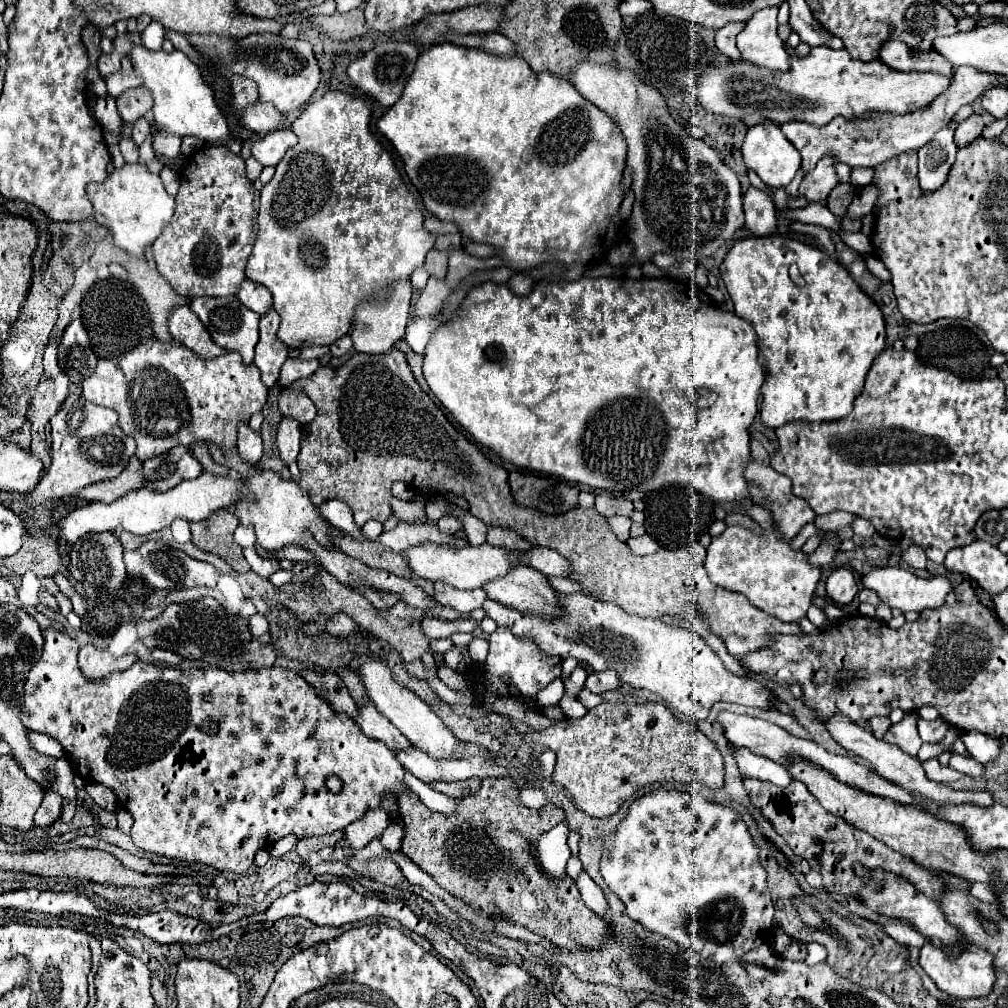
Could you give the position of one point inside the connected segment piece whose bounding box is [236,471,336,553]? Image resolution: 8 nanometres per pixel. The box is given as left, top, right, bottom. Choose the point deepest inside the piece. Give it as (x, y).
(282, 512)

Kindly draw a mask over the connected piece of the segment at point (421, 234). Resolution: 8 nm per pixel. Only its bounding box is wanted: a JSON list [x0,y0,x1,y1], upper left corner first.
[246,91,436,347]

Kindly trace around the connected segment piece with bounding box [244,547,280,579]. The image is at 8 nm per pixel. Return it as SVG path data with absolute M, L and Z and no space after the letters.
M246 547L244 549L244 557L250 563L250 569L262 579L270 579L270 575L280 569L276 559L264 559L262 555L258 555L258 551L254 547Z

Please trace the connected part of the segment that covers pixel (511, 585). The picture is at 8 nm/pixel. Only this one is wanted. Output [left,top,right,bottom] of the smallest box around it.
[484,565,558,615]

